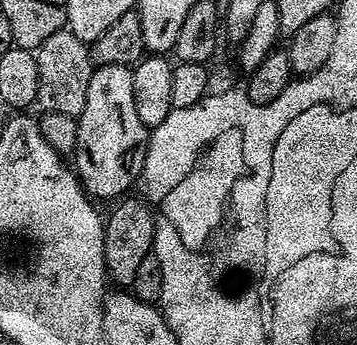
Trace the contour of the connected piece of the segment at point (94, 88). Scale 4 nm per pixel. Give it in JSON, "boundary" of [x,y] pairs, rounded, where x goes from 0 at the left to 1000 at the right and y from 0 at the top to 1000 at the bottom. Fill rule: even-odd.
{"boundary":[[[261,194],[252,252],[241,272],[241,319],[230,319],[213,362],[218,412],[207,443],[207,496],[224,513],[235,554],[272,583],[322,583],[345,571],[356,559],[347,554],[378,522],[384,530],[395,519],[420,380],[398,354],[398,342],[387,342],[387,316],[375,307],[370,197]]]}

